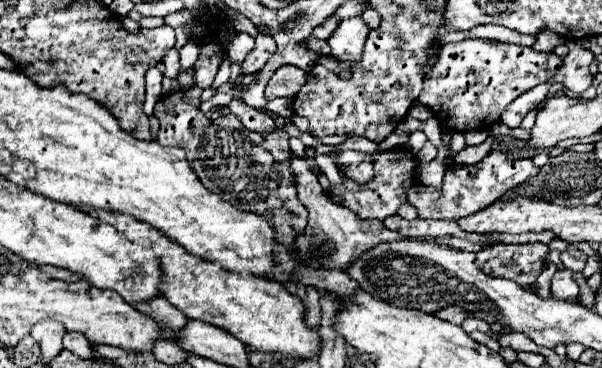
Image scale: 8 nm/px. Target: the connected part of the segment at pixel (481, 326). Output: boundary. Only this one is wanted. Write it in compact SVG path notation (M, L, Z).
M466 318L466 320L462 322L462 328L464 328L468 334L472 334L474 330L480 330L480 332L492 334L492 332L490 332L490 326L488 326L484 320L478 320L478 318Z

